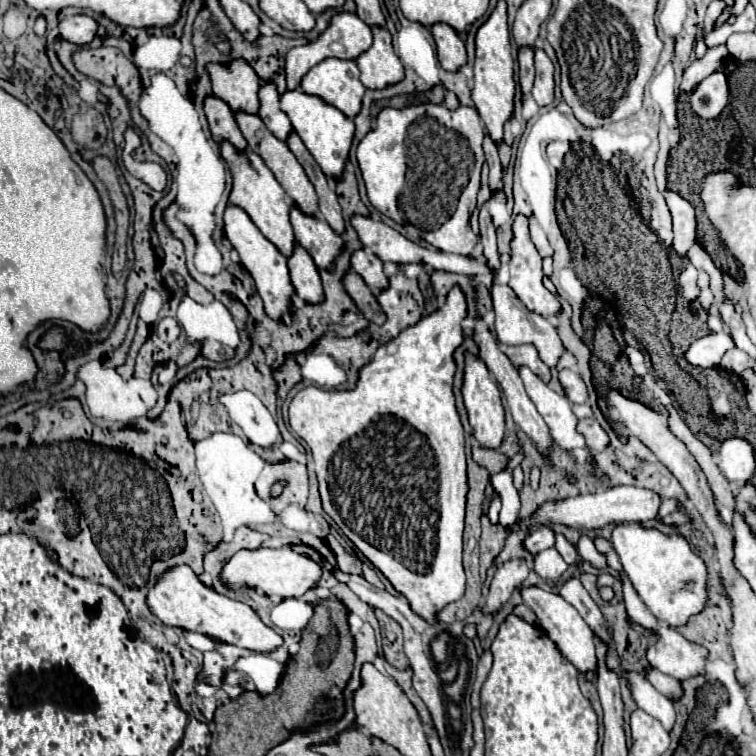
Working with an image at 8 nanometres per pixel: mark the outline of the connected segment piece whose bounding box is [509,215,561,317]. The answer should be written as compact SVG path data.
M515 215L515 221L513 221L513 239L511 239L511 261L509 261L509 273L511 273L511 279L509 279L509 287L517 293L517 297L527 305L527 309L547 317L547 315L555 315L561 305L559 301L555 299L553 293L549 293L541 279L543 279L543 271L541 271L541 255L537 253L533 241L531 241L531 235L529 235L529 221L525 215Z

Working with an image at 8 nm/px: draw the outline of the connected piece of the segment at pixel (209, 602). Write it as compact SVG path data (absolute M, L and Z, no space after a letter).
M175 565L163 571L157 577L153 589L147 593L147 607L165 625L191 629L211 639L219 639L219 641L245 647L251 651L267 653L277 649L283 643L283 639L271 627L267 627L249 605L229 599L225 595L219 595L215 589L203 585L189 565Z

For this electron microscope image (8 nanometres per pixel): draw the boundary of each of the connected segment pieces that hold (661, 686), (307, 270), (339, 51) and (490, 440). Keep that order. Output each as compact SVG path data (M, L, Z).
M651 669L651 671L647 673L647 681L649 681L657 691L661 691L663 695L667 695L669 699L677 699L677 697L681 695L681 685L679 685L679 681L673 679L673 677L667 677L667 675L663 675L663 673L659 673L657 669Z
M295 241L293 255L287 259L289 277L295 293L307 303L323 301L323 287L317 273L317 265L311 261L311 255Z
M337 11L331 17L329 27L313 41L309 41L307 45L301 47L293 47L287 57L285 57L285 73L287 73L287 89L295 89L301 81L301 77L319 61L327 59L327 57L339 57L339 59L355 59L359 53L367 51L371 45L371 29L365 21L361 21L355 13L349 11Z
M465 351L463 357L465 357L465 371L463 371L461 395L465 401L467 415L469 415L469 423L473 427L473 435L481 447L499 449L503 435L505 435L505 411L503 411L503 403L501 403L501 389L491 379L487 365L477 355L473 355L471 351Z

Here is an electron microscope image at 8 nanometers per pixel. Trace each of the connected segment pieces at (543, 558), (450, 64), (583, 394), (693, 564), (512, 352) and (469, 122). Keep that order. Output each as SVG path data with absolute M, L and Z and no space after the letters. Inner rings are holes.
M549 547L535 555L533 569L539 577L543 577L547 581L555 581L569 569L569 565L563 561L563 557L559 555L559 551L555 547Z
M447 23L431 25L431 33L437 43L437 55L439 55L441 67L447 71L457 71L467 61L465 45L459 33Z
M563 369L563 371L559 371L559 383L571 403L585 403L587 401L587 387L585 387L579 373L575 373L571 369Z
M621 523L613 529L611 543L621 559L623 571L657 621L669 623L669 627L679 627L689 615L703 609L707 597L707 569L705 563L689 549L689 543L683 537L667 537L657 529L645 529L639 523Z
M519 345L519 347L503 347L505 355L511 359L511 363L517 365L527 365L535 375L539 375L543 381L549 381L549 367L539 359L537 351L533 345Z
M435 103L407 105L403 109L383 107L375 119L375 129L371 129L357 147L357 161L371 205L395 223L417 227L419 233L425 233L423 239L439 251L471 257L477 235L471 231L469 217L477 203L479 173L485 161L481 149L483 135L485 125L475 107L459 105L455 111Z

